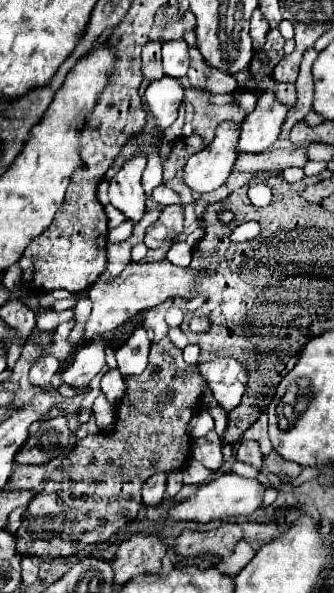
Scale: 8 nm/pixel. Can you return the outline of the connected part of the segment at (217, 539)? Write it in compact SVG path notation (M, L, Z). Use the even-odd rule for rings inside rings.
M224 522L220 528L212 532L194 532L194 530L184 530L176 542L174 548L178 556L188 558L188 556L200 556L204 552L216 554L216 556L228 556L232 554L236 542L242 538L242 530L234 522Z

